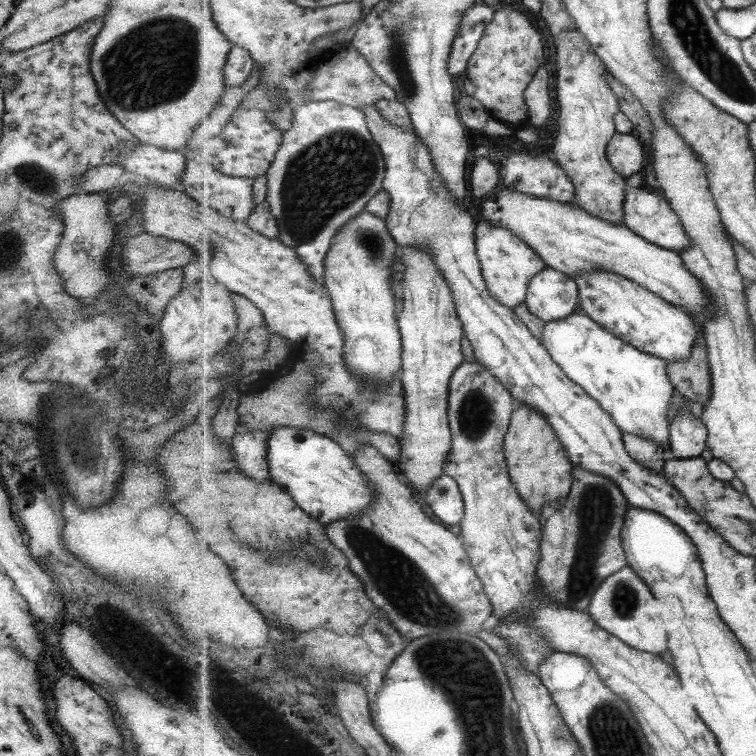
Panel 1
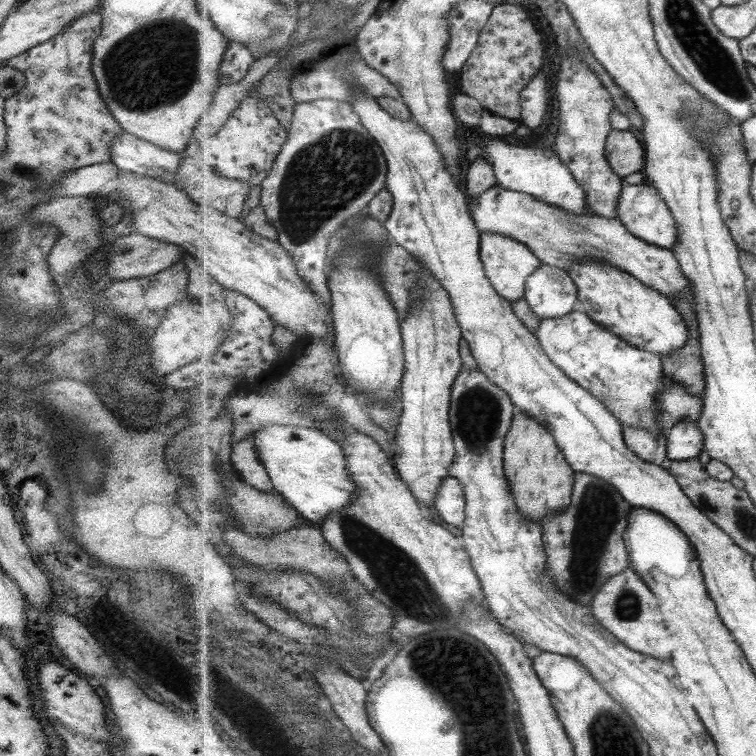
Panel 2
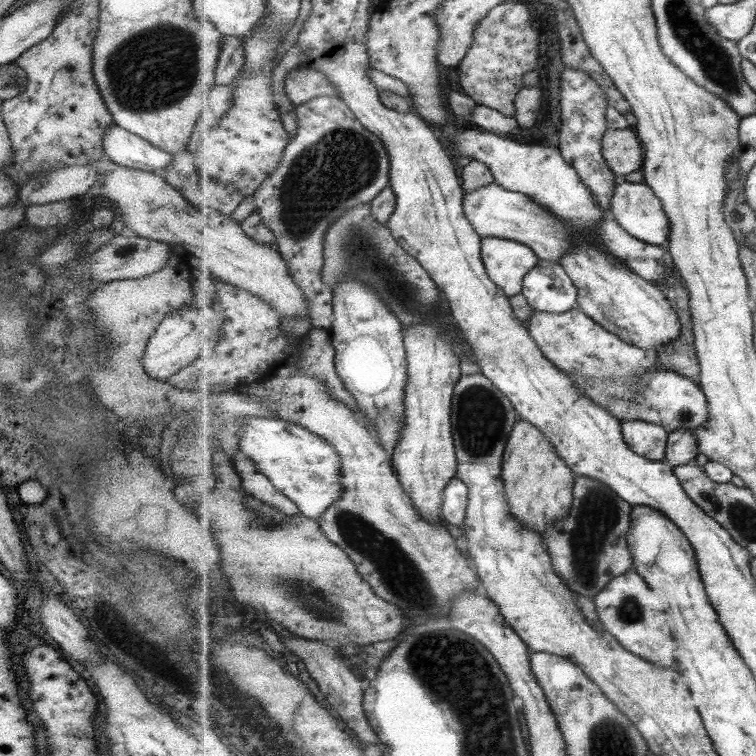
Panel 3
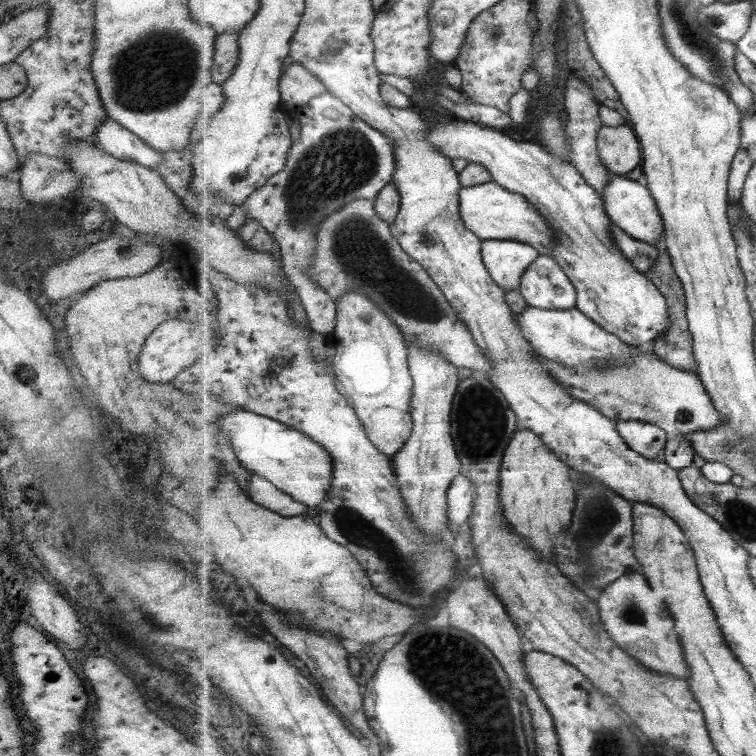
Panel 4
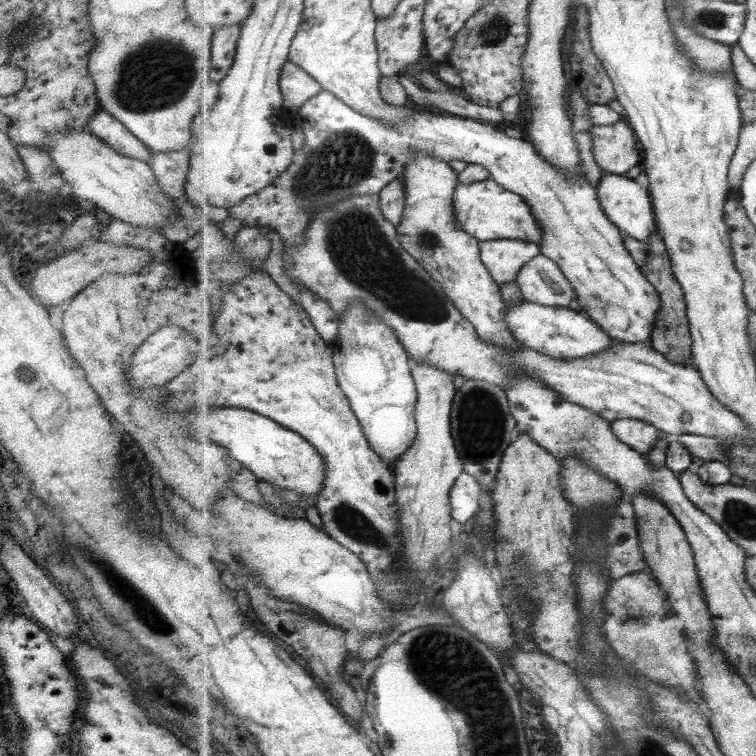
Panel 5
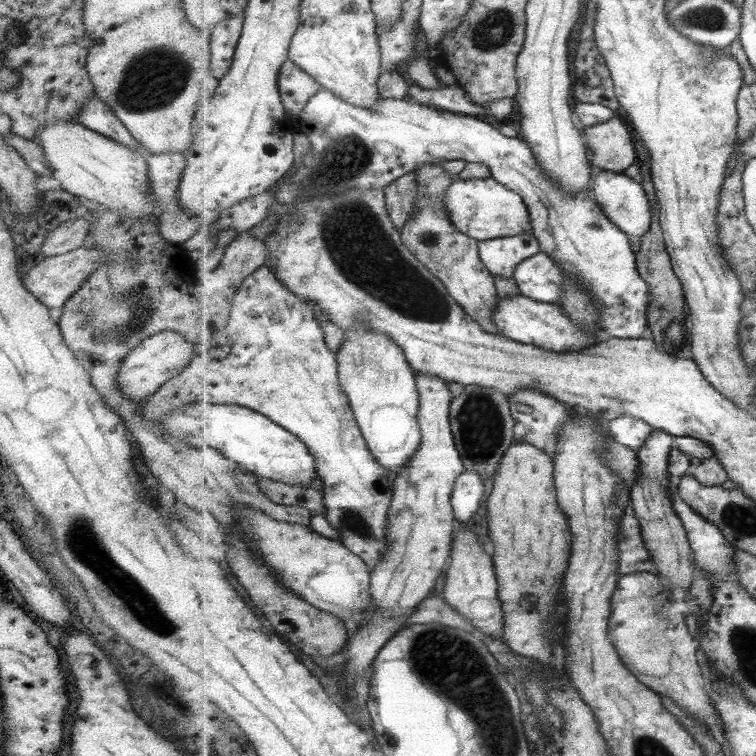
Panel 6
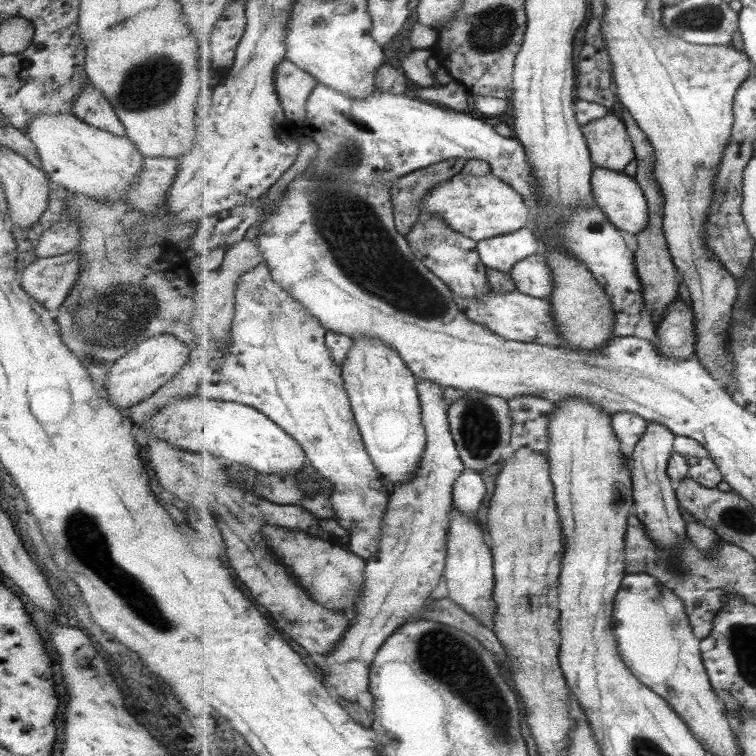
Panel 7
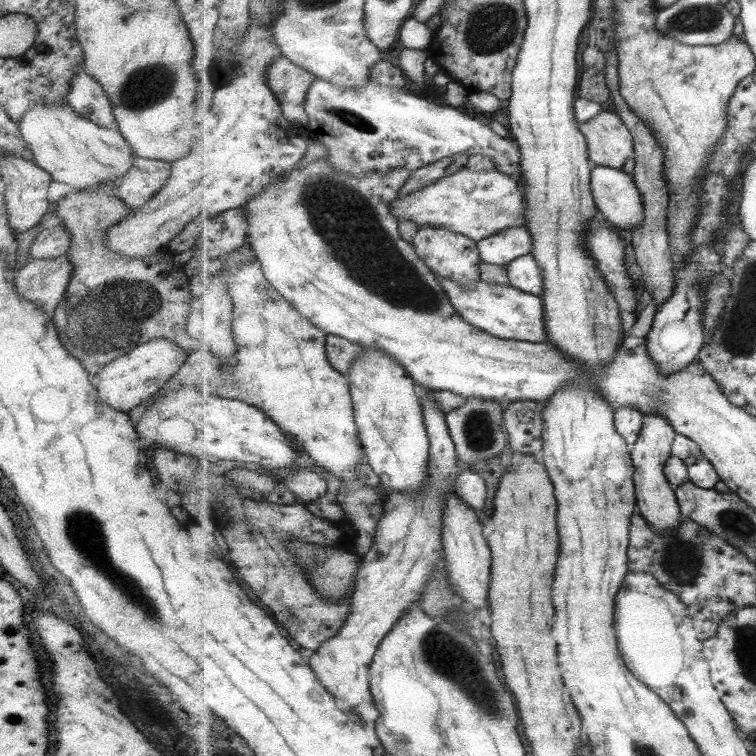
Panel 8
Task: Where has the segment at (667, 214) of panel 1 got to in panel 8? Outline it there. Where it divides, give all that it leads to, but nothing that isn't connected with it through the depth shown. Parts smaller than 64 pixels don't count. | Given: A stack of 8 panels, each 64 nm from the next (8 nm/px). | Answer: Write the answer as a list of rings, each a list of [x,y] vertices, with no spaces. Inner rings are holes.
[[[593,165],[592,192],[603,216],[624,234],[628,235],[645,219],[646,205],[633,174]]]

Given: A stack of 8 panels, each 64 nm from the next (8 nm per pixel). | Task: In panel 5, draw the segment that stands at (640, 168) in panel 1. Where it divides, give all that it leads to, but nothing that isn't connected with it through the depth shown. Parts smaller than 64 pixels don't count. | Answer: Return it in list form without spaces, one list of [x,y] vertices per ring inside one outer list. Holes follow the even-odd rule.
[[[626,120],[610,126],[594,126],[595,160],[606,173],[626,175],[633,166],[642,166],[643,152]]]

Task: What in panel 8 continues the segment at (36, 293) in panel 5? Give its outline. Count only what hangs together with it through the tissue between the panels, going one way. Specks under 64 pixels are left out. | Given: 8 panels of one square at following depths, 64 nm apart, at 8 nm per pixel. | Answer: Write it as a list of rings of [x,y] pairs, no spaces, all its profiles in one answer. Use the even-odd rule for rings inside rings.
[[[66,257],[33,259],[25,264],[16,271],[15,292],[39,310],[49,314],[55,312],[65,293],[67,281],[71,279],[72,266]]]

